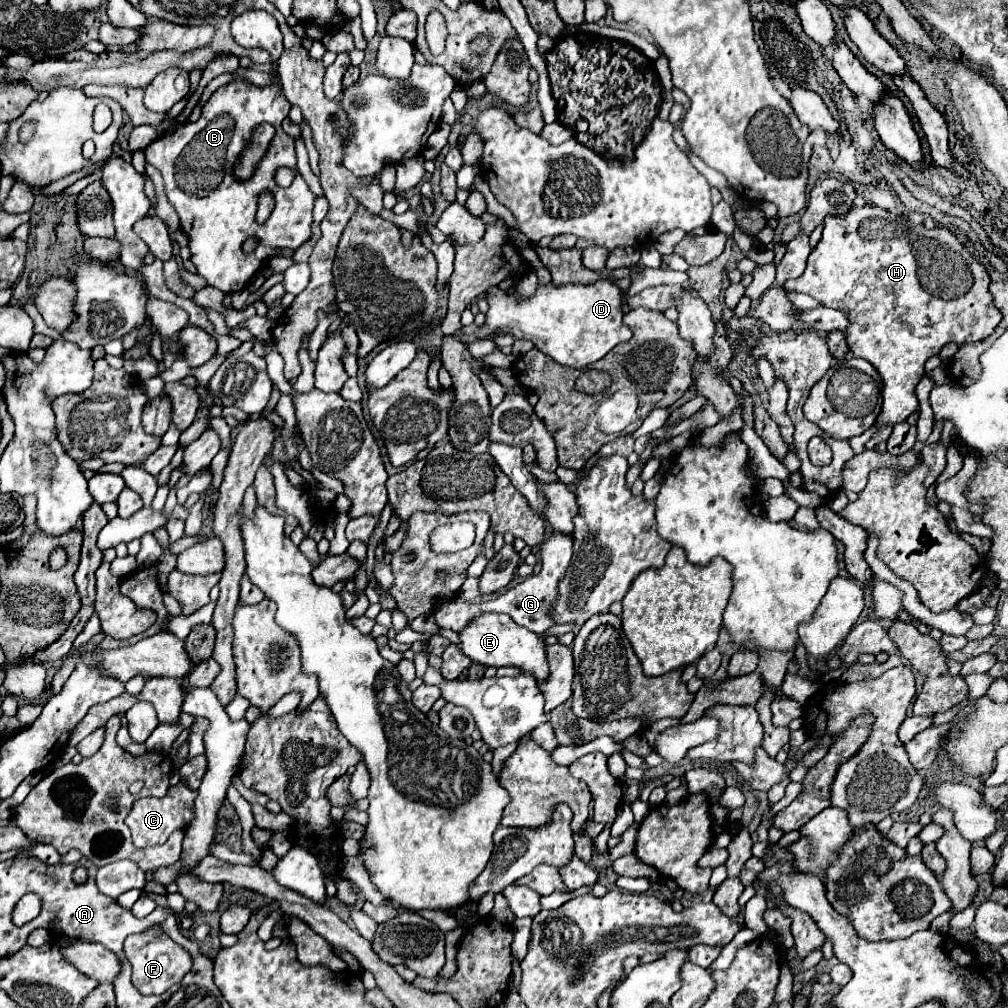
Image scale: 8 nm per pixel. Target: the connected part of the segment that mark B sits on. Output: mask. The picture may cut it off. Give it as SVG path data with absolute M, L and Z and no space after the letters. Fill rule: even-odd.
M243 81L229 83L209 97L195 123L177 125L173 133L155 139L145 149L145 161L159 169L167 199L179 213L181 231L189 237L191 261L197 273L205 277L207 285L223 293L245 289L255 269L261 267L275 247L297 249L311 237L311 211L317 197L305 179L297 173L287 189L281 189L273 181L277 167L297 167L293 137L281 129L281 121L289 115L289 109L291 105L279 87L255 87ZM259 123L271 123L275 127L275 137L251 179L237 181L233 177L233 165L239 157L237 145L241 145L241 149L249 145L253 129ZM263 191L273 193L275 209L269 221L259 225L255 223L255 213ZM251 235L259 237L259 247L251 255L245 255L241 245Z

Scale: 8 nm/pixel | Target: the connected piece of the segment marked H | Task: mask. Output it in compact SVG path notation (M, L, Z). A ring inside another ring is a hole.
M851 207L847 217L827 217L823 225L823 237L811 251L805 273L797 279L787 279L783 289L809 293L825 307L843 307L849 313L851 327L847 329L847 343L851 353L873 363L883 379L883 409L877 417L877 427L893 427L917 411L915 385L923 377L929 357L939 355L947 343L963 345L981 341L1001 321L1001 313L989 293L989 275L949 229L911 225L879 207ZM919 269L923 269L923 287Z

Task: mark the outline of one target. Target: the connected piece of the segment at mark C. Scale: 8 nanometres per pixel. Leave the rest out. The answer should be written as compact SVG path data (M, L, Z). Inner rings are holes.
M181 779L177 785L169 787L167 795L161 797L161 799L155 799L155 797L137 799L133 803L131 813L125 819L127 827L131 829L133 845L137 849L147 849L147 847L163 845L163 841L167 841L167 837L173 831L185 831L185 829L189 829L189 825L193 821L193 813L195 813L195 797L197 797L197 791L189 789L189 785Z

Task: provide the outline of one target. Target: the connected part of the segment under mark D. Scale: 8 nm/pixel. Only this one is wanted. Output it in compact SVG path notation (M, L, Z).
M599 279L589 285L545 285L539 287L531 299L521 303L515 295L507 295L493 287L487 293L487 301L487 321L477 337L513 333L517 339L533 341L539 351L571 369L583 369L603 359L615 345L631 337L631 331L623 325L621 289L613 279Z

